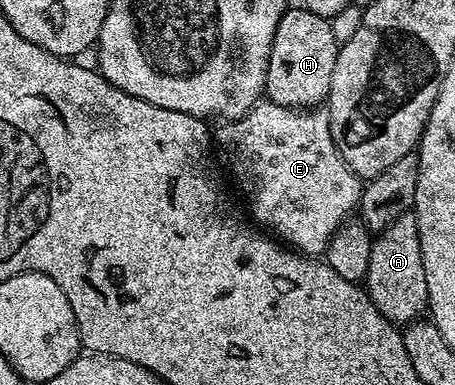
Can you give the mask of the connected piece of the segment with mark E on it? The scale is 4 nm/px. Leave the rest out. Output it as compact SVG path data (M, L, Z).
M261 101L242 117L221 122L219 126L214 131L215 146L219 154L220 151L224 154L224 163L237 189L248 202L248 211L253 215L251 218L281 244L295 249L299 254L323 256L334 232L351 216L348 215L351 211L353 214L359 208L362 188L360 176L352 172L346 161L342 161L334 145L334 137L330 137L327 110L297 109Z

